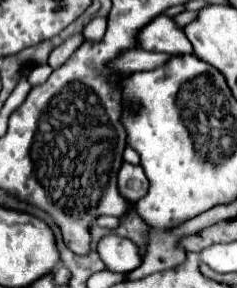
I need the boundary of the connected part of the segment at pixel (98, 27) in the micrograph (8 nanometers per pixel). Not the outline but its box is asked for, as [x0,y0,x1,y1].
[83,17,107,41]

